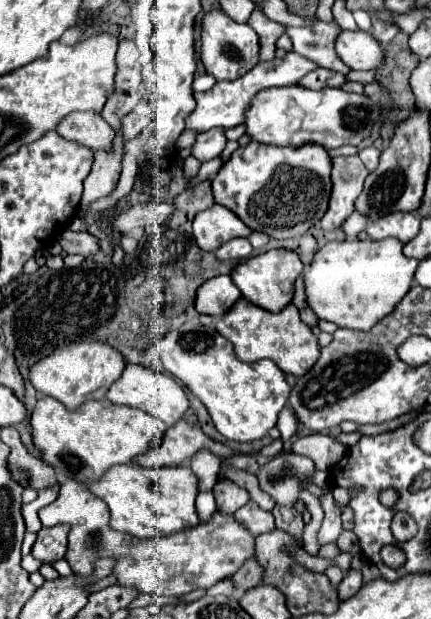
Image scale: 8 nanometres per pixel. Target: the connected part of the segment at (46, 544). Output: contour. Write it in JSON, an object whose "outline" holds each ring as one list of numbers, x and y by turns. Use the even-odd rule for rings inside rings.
{"outline":[[60,524,60,526,52,526,52,528,40,528,38,538,32,546,32,556,44,564,52,564,52,562,64,558,66,542,68,542,66,540,68,530,70,530,68,524]]}

